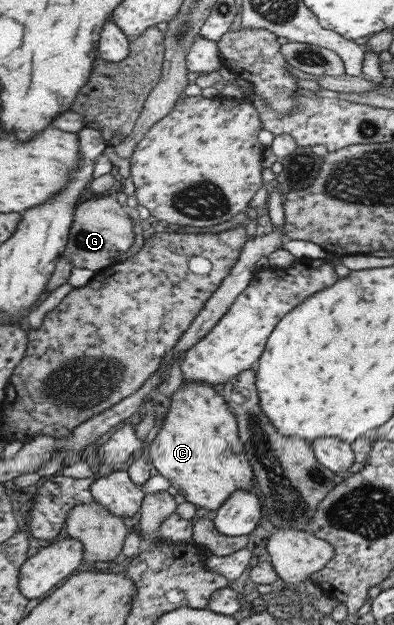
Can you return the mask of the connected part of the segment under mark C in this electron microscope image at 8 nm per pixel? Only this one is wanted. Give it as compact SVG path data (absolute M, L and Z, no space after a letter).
M184 382L171 394L161 427L144 449L144 453L152 465L152 472L166 478L170 486L184 497L184 501L194 505L196 509L216 511L234 490L252 488L253 472L237 435L235 416L224 402L222 395L204 382L188 382L188 384Z

